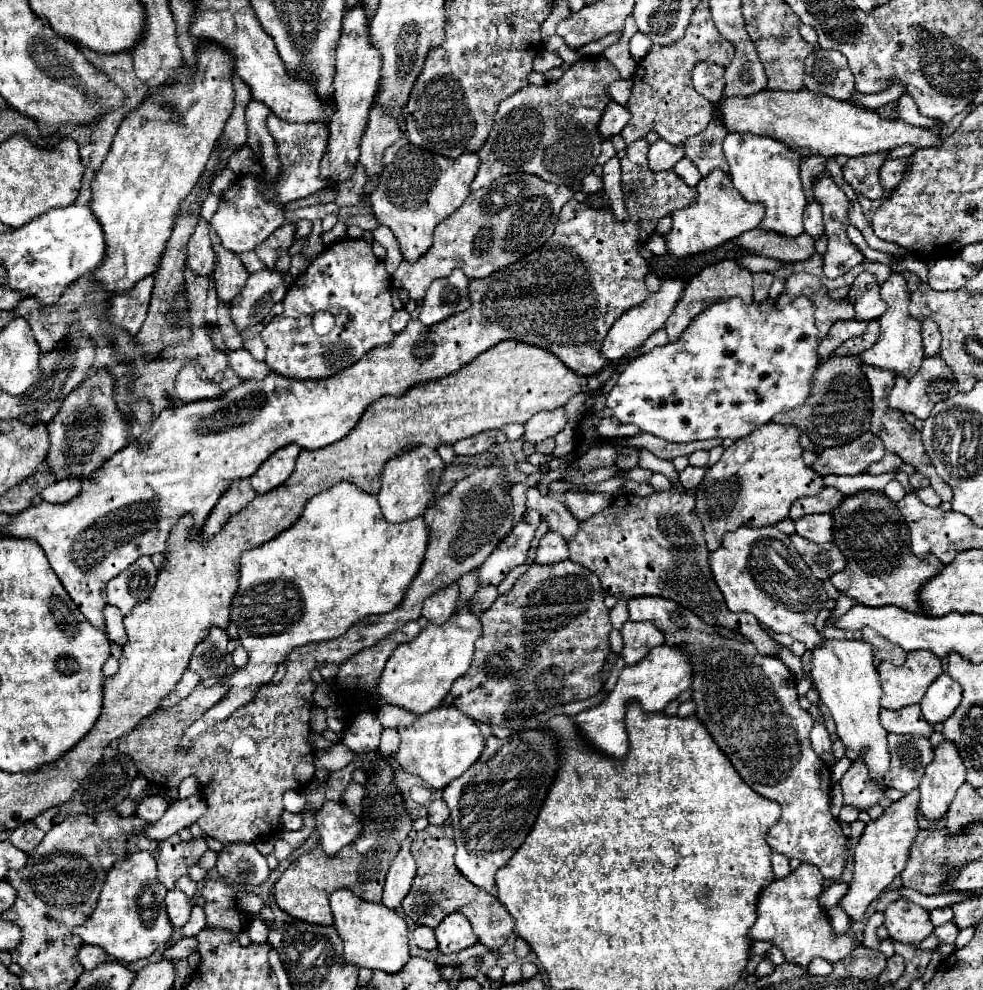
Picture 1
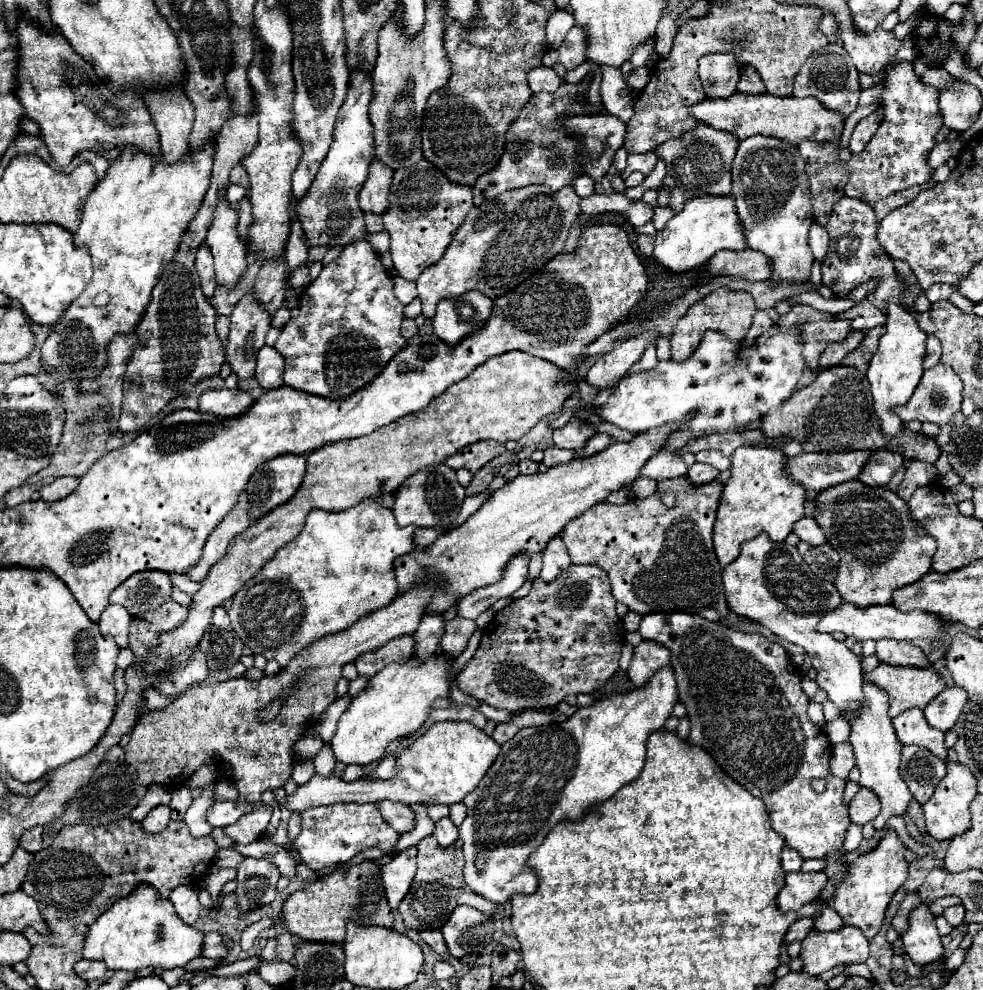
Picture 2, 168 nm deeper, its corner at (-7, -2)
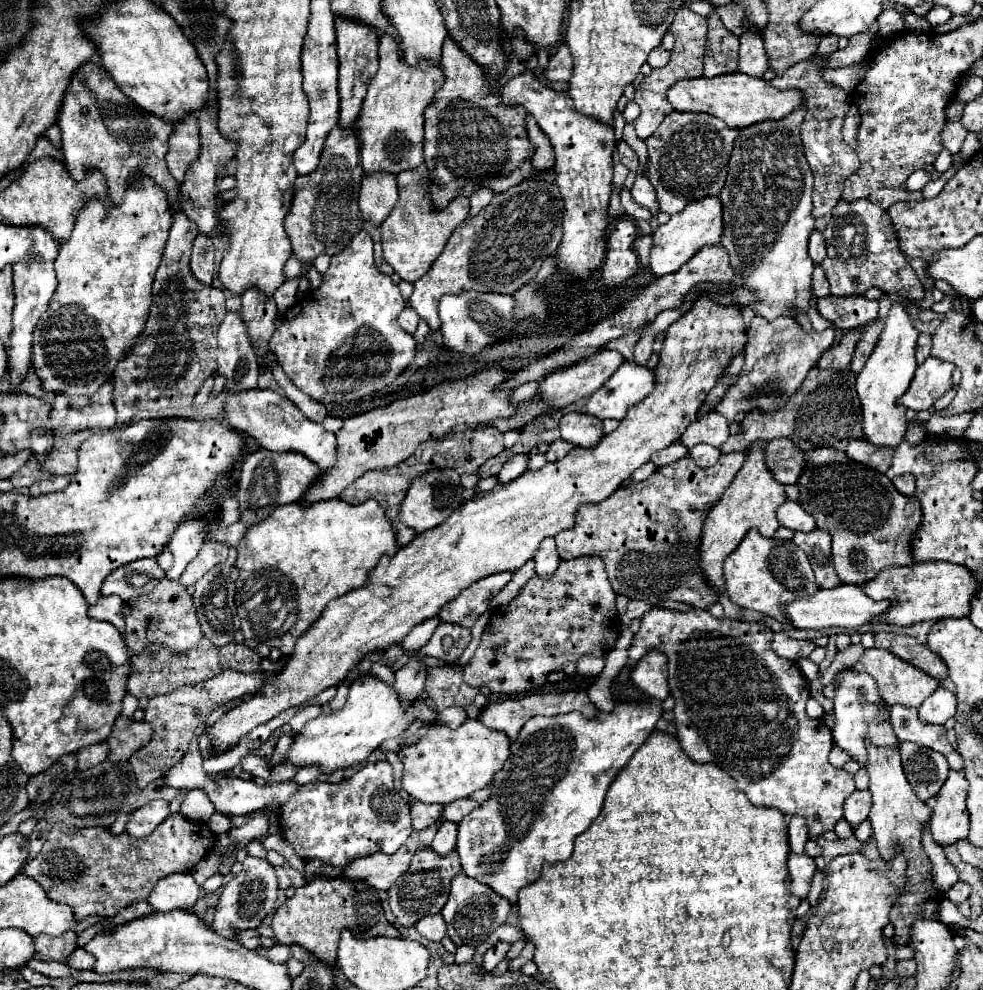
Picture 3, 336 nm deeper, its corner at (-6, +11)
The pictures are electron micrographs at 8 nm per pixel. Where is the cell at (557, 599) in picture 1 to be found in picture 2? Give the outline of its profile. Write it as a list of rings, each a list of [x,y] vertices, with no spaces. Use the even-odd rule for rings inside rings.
[[[572,564],[556,576],[554,582],[536,578],[528,596],[512,600],[512,604],[492,618],[480,638],[476,654],[456,678],[458,688],[492,708],[502,708],[512,714],[524,710],[548,710],[558,706],[566,696],[592,694],[618,670],[624,630],[614,606],[616,600],[610,592],[608,574],[600,566]]]

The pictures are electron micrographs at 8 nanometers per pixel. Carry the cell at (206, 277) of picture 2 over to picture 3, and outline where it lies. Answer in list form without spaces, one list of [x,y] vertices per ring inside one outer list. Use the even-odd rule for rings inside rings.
[[[197,235],[193,241],[193,251],[191,251],[191,273],[199,283],[211,285],[213,273],[215,273],[215,261],[213,261],[213,243],[211,237],[207,235]]]

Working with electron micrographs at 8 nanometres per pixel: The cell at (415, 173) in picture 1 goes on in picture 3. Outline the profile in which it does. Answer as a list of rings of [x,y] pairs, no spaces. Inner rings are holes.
[[[425,165],[399,173],[397,187],[399,187],[399,201],[395,203],[393,211],[381,225],[383,257],[403,281],[415,283],[429,271],[433,261],[441,255],[455,227],[467,219],[469,199],[455,199],[445,211],[433,211],[429,203],[429,173]]]

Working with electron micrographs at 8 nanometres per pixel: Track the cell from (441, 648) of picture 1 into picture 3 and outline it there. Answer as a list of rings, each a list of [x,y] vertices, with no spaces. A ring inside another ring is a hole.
[[[365,677],[351,683],[347,703],[341,709],[305,723],[281,763],[289,763],[295,769],[317,765],[321,773],[331,775],[335,769],[349,769],[367,761],[367,757],[379,749],[383,741],[399,737],[413,719],[423,719],[429,723],[433,719],[433,711],[423,701],[417,701],[411,711],[403,711],[395,689],[377,677]]]

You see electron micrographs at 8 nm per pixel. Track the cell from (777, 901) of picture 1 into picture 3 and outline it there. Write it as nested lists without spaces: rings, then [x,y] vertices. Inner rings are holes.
[[[789,853],[789,875],[791,875],[791,891],[797,897],[807,897],[809,889],[811,889],[811,879],[817,871],[813,857],[809,855],[797,855],[797,853]]]

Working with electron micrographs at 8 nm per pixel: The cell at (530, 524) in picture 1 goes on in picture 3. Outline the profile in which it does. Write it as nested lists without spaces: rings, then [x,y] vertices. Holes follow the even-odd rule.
[[[505,571],[473,583],[439,611],[439,619],[443,623],[455,623],[471,629],[475,621],[489,609],[489,603],[491,603],[489,595],[493,597],[495,593],[499,593],[511,581],[511,577],[513,573]]]

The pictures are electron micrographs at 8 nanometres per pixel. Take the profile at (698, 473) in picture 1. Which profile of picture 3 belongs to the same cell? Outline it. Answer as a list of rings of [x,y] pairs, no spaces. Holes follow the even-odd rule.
[[[695,445],[693,449],[689,449],[693,461],[699,465],[699,467],[711,467],[717,463],[721,451],[717,447],[711,447],[711,445]]]

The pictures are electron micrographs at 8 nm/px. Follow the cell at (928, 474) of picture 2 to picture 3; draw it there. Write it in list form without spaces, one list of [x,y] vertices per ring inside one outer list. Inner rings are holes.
[[[901,475],[901,477],[895,477],[893,479],[893,485],[899,493],[911,497],[913,491],[915,491],[915,477],[913,475]]]

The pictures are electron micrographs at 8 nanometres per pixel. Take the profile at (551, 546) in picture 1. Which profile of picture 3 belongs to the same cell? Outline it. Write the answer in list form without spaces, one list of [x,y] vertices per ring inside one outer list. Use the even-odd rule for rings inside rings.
[[[553,537],[543,539],[543,543],[539,545],[539,551],[535,551],[533,561],[535,561],[535,573],[539,577],[549,579],[555,573],[555,569],[557,569],[561,559],[559,559],[559,555],[555,551],[555,539]]]

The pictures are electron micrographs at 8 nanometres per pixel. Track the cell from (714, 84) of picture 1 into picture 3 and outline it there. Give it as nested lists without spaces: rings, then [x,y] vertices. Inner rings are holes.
[[[717,11],[709,13],[709,31],[705,45],[705,77],[717,77],[737,71],[739,37],[721,23]]]

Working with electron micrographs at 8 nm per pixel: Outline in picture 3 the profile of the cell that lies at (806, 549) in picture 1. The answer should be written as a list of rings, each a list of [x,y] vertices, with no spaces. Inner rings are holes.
[[[815,529],[811,533],[795,533],[793,543],[807,555],[819,587],[831,589],[843,585],[831,563],[831,535],[827,531]]]

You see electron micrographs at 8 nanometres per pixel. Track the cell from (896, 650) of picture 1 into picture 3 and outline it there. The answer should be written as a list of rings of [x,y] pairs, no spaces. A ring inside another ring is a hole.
[[[877,633],[875,647],[891,651],[893,655],[905,659],[907,663],[915,665],[917,669],[925,671],[937,681],[943,681],[947,677],[947,665],[943,663],[943,659],[937,653],[933,653],[927,645],[921,645],[915,637],[897,633]]]

